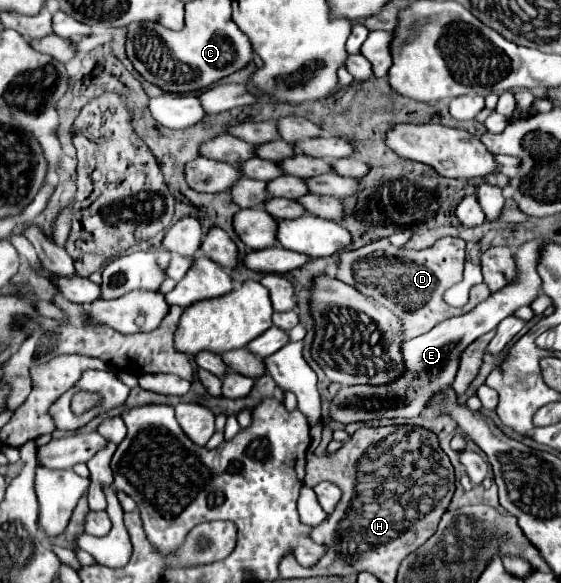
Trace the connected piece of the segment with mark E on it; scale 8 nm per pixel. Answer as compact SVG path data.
M528 241L516 251L516 261L518 261L518 279L508 285L506 289L490 295L484 303L476 305L470 313L460 315L460 317L450 317L442 323L438 323L432 331L408 339L402 343L402 351L406 353L406 365L410 365L410 373L402 377L402 381L394 381L394 385L382 385L382 387L370 387L370 385L354 385L354 387L342 387L340 393L332 399L330 403L330 415L340 421L342 425L346 423L368 423L374 419L408 419L416 417L422 413L422 405L430 401L430 397L442 389L442 385L450 385L456 377L458 371L458 361L460 353L476 341L480 335L492 331L498 327L502 319L512 315L518 307L530 305L538 291L540 291L540 277L536 273L538 265L538 249L542 247L542 241Z

